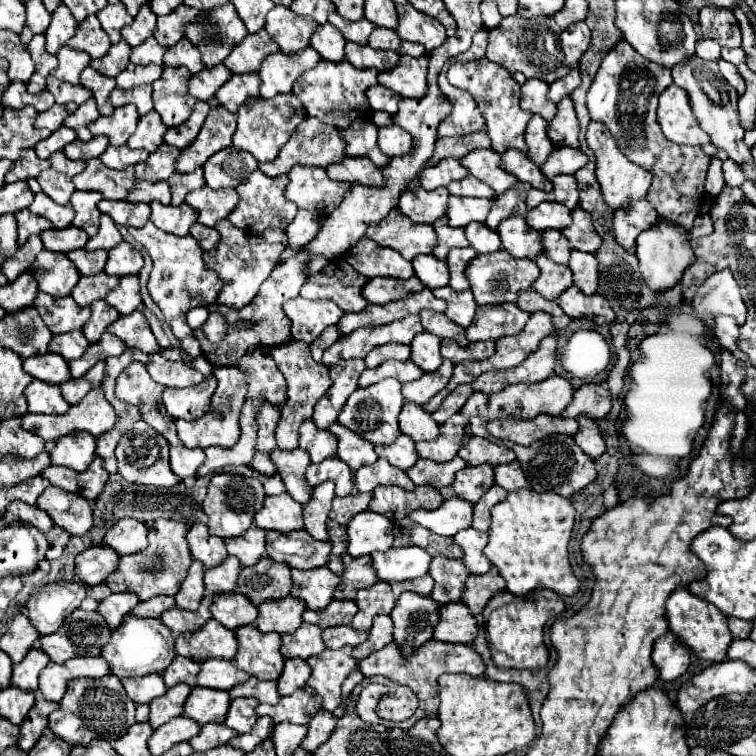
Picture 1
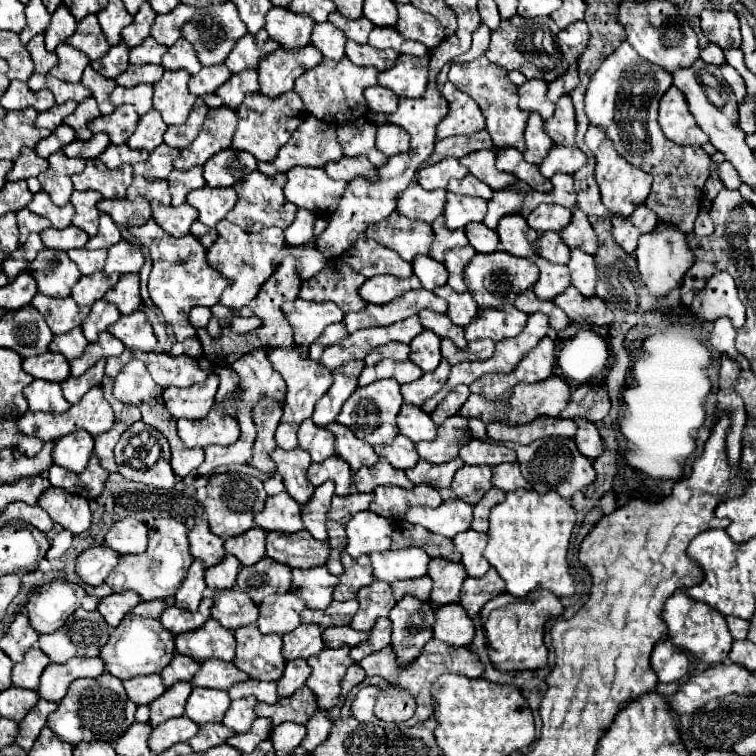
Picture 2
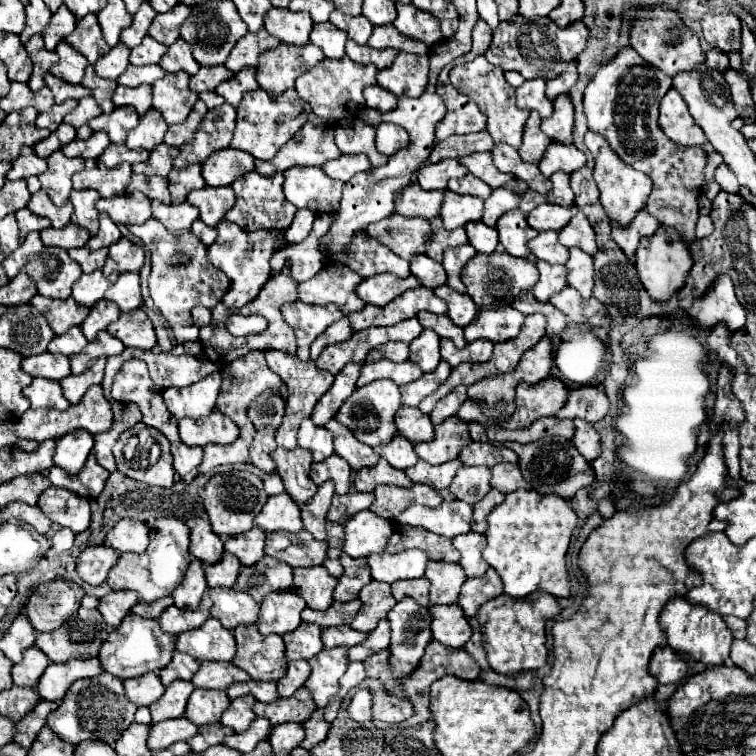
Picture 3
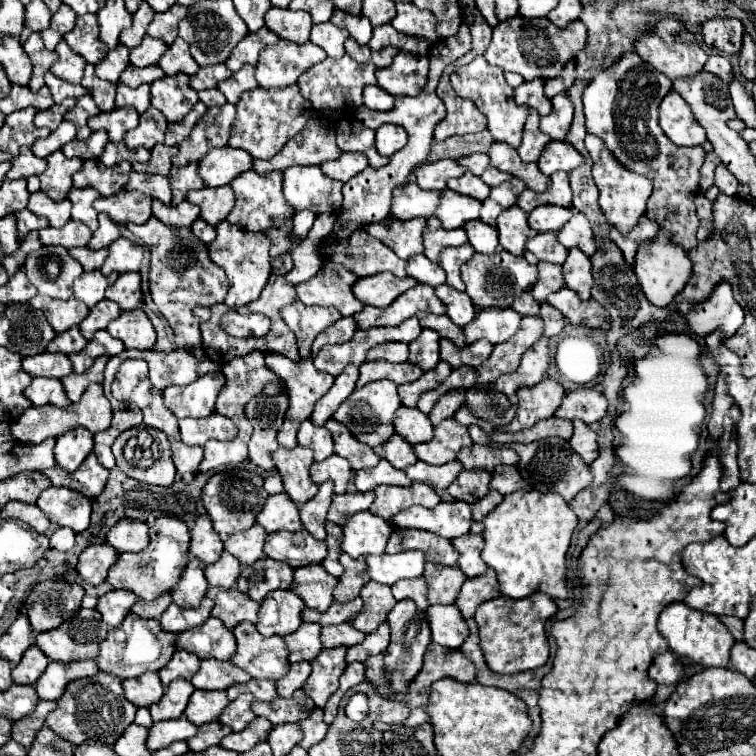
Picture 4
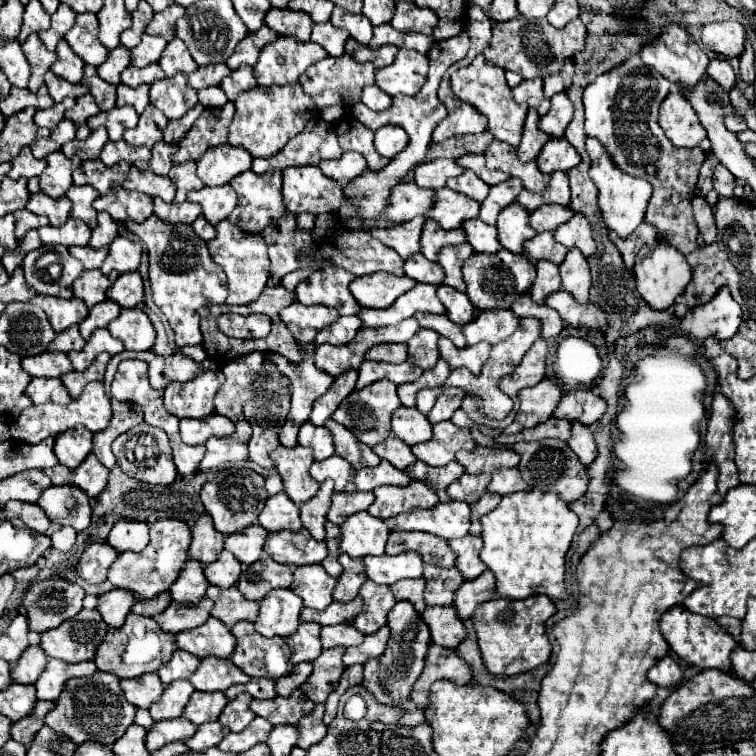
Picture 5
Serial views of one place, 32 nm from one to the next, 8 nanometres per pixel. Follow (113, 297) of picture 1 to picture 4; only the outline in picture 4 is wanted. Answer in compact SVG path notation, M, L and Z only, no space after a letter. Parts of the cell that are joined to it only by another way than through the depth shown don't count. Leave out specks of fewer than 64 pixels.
M124 272L118 280L106 290L106 298L116 302L122 310L134 310L142 302L142 288L140 288L140 274L138 272Z

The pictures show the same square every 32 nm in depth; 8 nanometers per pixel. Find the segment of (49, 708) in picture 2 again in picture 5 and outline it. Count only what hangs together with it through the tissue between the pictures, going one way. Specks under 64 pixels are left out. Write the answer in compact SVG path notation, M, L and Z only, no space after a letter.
M38 700L36 702L36 708L24 718L24 720L18 720L12 724L12 738L20 744L24 744L26 748L30 746L30 742L34 740L36 732L44 726L44 716L54 708L54 702L44 702L44 700Z

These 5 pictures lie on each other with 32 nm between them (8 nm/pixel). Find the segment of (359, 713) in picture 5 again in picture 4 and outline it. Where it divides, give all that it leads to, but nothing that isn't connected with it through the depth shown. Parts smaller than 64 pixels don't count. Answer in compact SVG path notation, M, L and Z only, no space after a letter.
M354 694L346 704L346 716L350 720L364 720L368 716L368 698L364 694Z

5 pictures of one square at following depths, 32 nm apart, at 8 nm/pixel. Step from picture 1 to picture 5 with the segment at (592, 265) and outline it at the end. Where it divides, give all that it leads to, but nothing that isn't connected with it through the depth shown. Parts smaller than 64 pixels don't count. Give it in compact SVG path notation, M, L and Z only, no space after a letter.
M570 248L566 254L566 260L560 264L560 276L562 276L562 288L574 296L580 304L588 302L588 290L590 290L590 268L586 256L580 254L580 250Z

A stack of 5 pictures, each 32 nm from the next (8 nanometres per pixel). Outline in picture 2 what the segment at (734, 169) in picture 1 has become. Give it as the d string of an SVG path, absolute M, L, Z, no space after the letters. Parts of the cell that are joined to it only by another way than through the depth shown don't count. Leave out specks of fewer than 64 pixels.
M722 162L718 166L718 176L720 176L720 182L724 184L724 188L728 188L728 190L738 190L740 188L738 172L732 168L730 162Z

